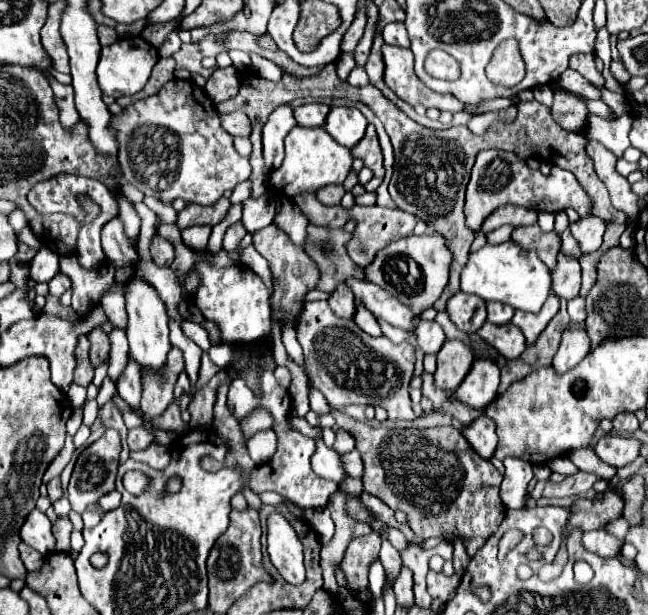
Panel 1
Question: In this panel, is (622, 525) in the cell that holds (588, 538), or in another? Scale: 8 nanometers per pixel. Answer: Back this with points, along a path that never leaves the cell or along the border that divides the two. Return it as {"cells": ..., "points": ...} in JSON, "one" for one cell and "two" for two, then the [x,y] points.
{"cells":"two","points":[[603,529],[603,531],[611,533],[611,535],[615,536],[616,538],[624,539]]}

